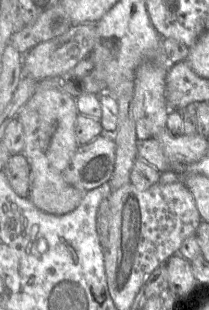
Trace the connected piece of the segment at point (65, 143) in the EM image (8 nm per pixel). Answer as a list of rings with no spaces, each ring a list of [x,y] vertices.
[[[47,89],[35,91],[16,116],[24,131],[24,148],[21,153],[31,170],[27,198],[36,208],[48,214],[62,215],[73,211],[88,192],[65,180],[65,171],[78,147],[75,135],[78,114],[76,98],[56,89]]]

